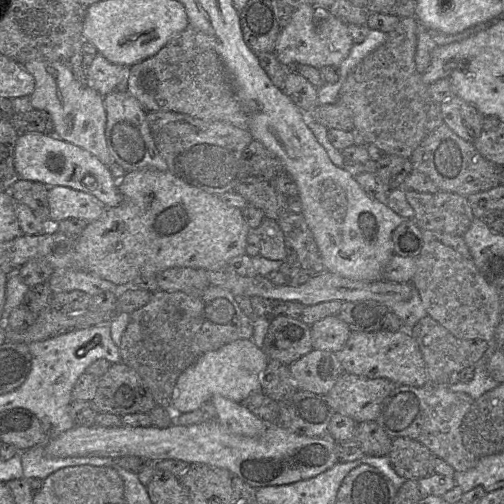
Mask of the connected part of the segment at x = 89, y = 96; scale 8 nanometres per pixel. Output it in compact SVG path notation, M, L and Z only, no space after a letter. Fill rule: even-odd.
M33 60L24 64L33 76L35 88L29 96L33 109L49 113L53 122L53 133L60 139L88 151L104 165L114 160L105 138L106 112L103 97L87 84L81 84L73 74L68 62Z

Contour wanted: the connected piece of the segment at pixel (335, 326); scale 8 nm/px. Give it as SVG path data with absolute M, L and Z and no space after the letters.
M338 315L327 316L310 327L313 349L335 353L345 346L352 333Z

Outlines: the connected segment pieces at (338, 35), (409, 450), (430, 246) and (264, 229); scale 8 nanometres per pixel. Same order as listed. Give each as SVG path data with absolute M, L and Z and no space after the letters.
M302 5L294 10L289 23L281 28L274 54L285 67L302 64L320 70L324 66L339 67L349 55L353 44L347 23L325 9Z
M393 438L388 458L404 480L420 480L435 472L437 457L425 445L411 438Z
M423 230L423 247L416 257L416 272L411 284L419 294L427 316L430 316L459 339L481 339L494 342L495 329L503 312L500 288L489 283L479 272L463 236Z
M265 218L256 228L256 235L259 237L259 255L270 260L285 261L288 247L278 220Z

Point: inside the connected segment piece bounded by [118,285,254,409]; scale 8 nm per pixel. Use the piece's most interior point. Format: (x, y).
(164, 337)

